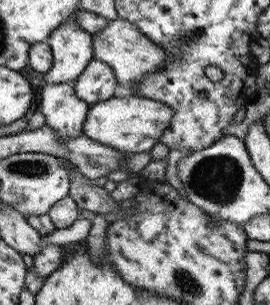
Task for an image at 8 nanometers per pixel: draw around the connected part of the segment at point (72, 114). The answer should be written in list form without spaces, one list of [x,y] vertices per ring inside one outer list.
[[[72,82],[46,84],[41,90],[37,112],[45,118],[45,126],[54,130],[54,142],[65,142],[82,134],[82,124],[88,106],[75,98]]]

